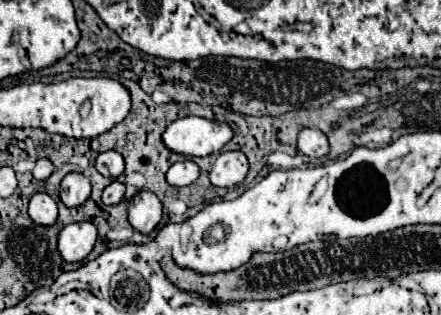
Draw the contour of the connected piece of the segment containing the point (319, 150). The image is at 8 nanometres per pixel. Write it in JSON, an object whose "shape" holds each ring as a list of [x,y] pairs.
{"shape":[[[302,129],[298,135],[298,149],[312,159],[324,157],[328,153],[328,139],[318,129]]]}

